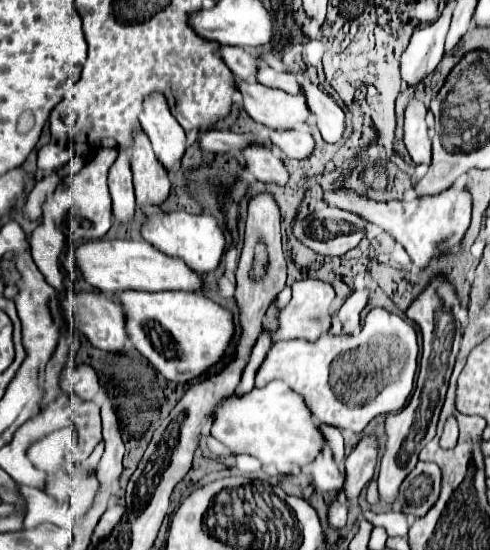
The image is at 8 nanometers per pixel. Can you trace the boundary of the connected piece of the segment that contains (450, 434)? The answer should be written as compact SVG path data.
M451 416L447 419L443 436L440 438L440 446L445 449L453 448L458 439L459 429L455 417Z

